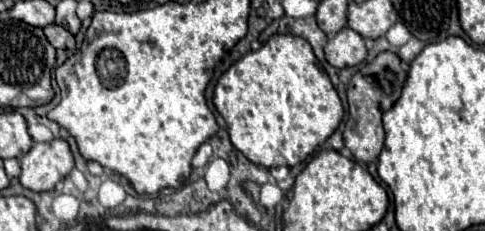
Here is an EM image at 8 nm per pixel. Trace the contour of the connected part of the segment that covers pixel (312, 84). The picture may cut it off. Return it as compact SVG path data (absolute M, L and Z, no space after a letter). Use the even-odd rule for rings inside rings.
M275 34L259 50L239 58L215 84L213 104L217 112L225 118L229 138L237 150L241 150L253 164L263 168L275 166L295 166L301 164L319 144L323 144L339 126L343 118L341 100L315 58L311 44L299 36Z

